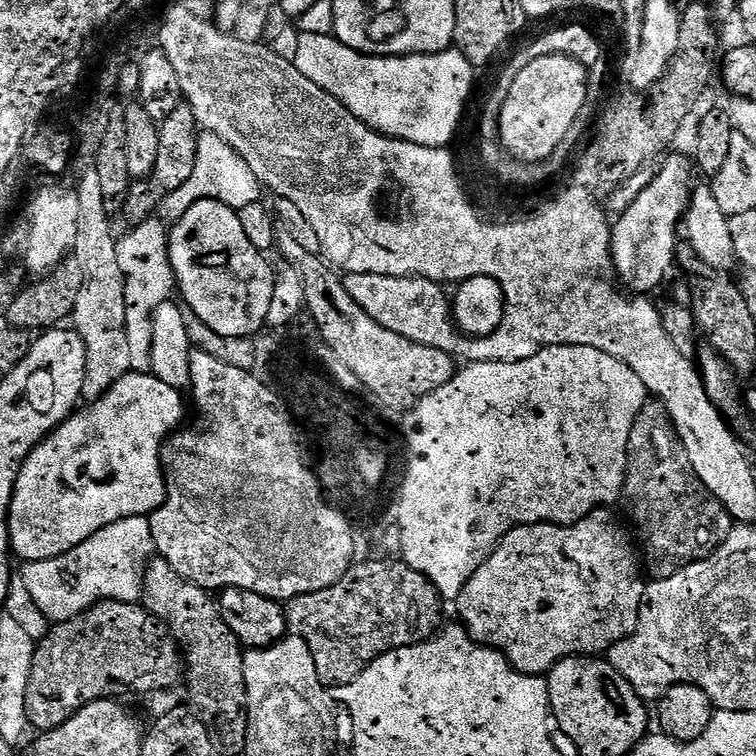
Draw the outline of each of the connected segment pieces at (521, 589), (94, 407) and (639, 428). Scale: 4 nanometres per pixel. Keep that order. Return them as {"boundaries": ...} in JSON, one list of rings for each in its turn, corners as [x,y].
{"boundaries":[[[[607,507],[596,508],[589,516],[573,524],[520,524],[516,528],[511,528],[496,544],[496,548],[486,558],[486,562],[482,562],[482,566],[478,566],[478,570],[474,570],[474,574],[468,579],[466,586],[455,601],[454,607],[460,611],[459,623],[468,631],[468,635],[480,644],[487,644],[488,647],[495,648],[508,659],[513,668],[531,676],[544,676],[559,660],[564,660],[567,656],[607,653],[614,640],[612,627],[615,626],[616,620],[624,620],[625,629],[635,628],[645,585],[645,581],[640,580],[642,564],[638,559],[638,552],[633,541],[632,544],[628,541],[628,536],[620,529],[619,522],[608,512],[611,511]]],[[[128,371],[124,376],[114,381],[103,396],[85,403],[83,407],[73,412],[68,419],[63,420],[41,444],[32,449],[32,453],[24,459],[24,464],[20,468],[16,485],[12,491],[12,501],[8,507],[8,543],[11,551],[15,555],[17,552],[22,558],[21,561],[24,562],[49,560],[74,550],[79,544],[86,542],[86,538],[90,538],[95,532],[110,526],[114,522],[125,520],[131,516],[148,516],[155,512],[158,506],[162,506],[164,501],[164,470],[160,466],[160,447],[173,432],[181,427],[182,421],[180,419],[184,416],[184,400],[180,396],[183,396],[181,389],[166,386],[166,382],[162,382],[156,376],[146,372]]],[[[645,403],[640,409],[638,418],[632,423],[628,439],[628,465],[624,471],[622,504],[628,507],[628,516],[632,519],[637,534],[640,535],[638,548],[642,553],[642,564],[647,575],[649,572],[649,577],[664,580],[668,576],[673,576],[678,569],[685,568],[687,564],[703,560],[705,556],[710,555],[727,538],[734,521],[723,504],[716,501],[714,497],[700,490],[688,492],[690,469],[684,459],[684,447],[676,437],[671,420],[658,408],[656,412],[655,407],[657,408],[655,403]]]]}

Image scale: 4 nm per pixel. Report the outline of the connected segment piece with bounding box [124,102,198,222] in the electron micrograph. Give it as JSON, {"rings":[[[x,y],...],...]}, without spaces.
{"rings":[[[182,102],[173,110],[169,116],[159,121],[160,137],[158,138],[158,158],[149,176],[144,179],[137,179],[127,192],[124,207],[126,215],[132,222],[149,219],[157,211],[158,205],[190,174],[194,172],[196,161],[196,141],[198,139],[198,125],[194,118],[194,110],[187,102]]]}

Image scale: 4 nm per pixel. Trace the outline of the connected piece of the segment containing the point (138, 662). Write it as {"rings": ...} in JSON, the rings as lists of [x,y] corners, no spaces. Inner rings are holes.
{"rings":[[[102,600],[98,604],[92,605],[84,612],[80,612],[74,618],[69,620],[62,620],[51,625],[52,628],[44,637],[39,637],[36,644],[36,653],[32,659],[30,666],[30,678],[26,682],[26,714],[28,715],[29,725],[33,729],[40,732],[49,732],[52,728],[62,726],[64,720],[69,720],[76,709],[85,708],[90,702],[95,700],[103,700],[116,694],[119,688],[133,688],[136,692],[160,692],[163,688],[172,688],[176,683],[181,683],[182,680],[182,652],[178,647],[172,635],[169,634],[168,629],[144,607],[143,603],[137,602],[135,604],[127,604],[126,602],[118,602],[117,600]]]}

